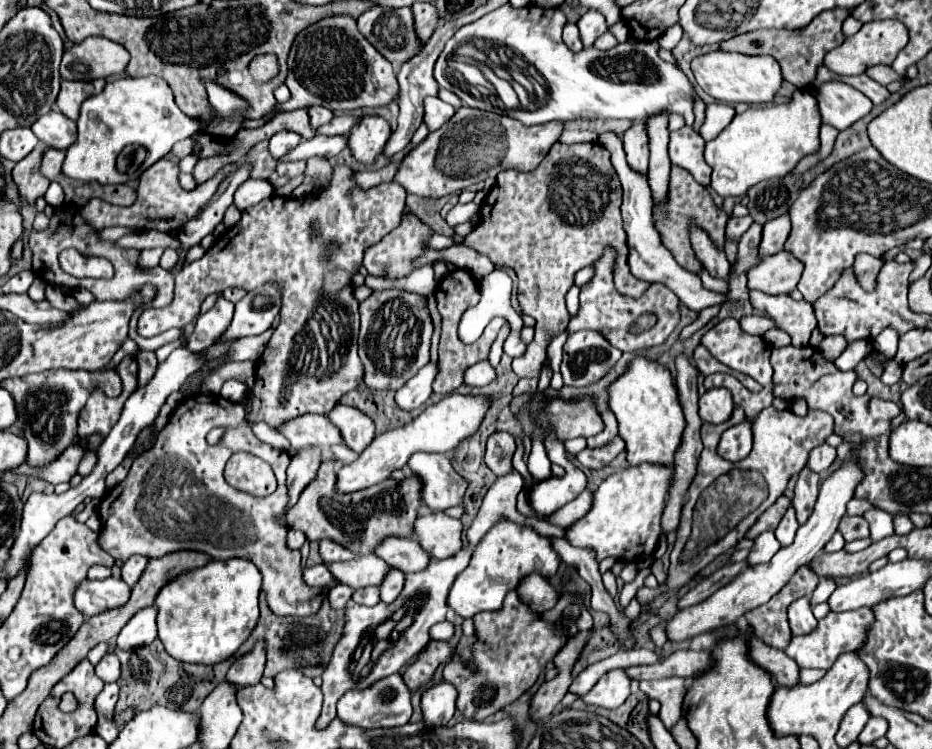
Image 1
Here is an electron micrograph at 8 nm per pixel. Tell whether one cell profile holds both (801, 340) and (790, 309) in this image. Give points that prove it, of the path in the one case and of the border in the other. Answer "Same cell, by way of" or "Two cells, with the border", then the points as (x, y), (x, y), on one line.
Same cell, by way of (798, 329)

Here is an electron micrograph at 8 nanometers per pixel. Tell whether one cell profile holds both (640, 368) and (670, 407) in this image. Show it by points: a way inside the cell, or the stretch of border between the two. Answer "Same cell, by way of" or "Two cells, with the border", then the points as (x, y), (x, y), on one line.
Same cell, by way of (664, 397)

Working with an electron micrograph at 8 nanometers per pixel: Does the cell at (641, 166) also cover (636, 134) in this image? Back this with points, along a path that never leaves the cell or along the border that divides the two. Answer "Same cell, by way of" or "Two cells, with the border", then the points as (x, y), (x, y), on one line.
Same cell, by way of (642, 165), (640, 153)

